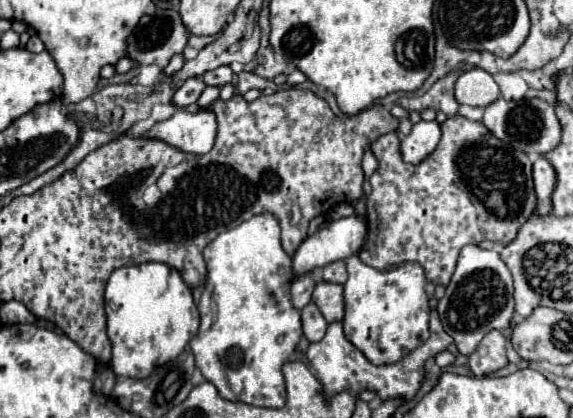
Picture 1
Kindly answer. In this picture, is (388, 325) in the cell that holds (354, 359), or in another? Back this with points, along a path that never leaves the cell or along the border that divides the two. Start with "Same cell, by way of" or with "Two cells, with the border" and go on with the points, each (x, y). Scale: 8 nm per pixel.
Two cells, with the border (342, 322), (345, 337), (359, 351), (362, 351), (363, 355), (371, 363), (384, 365), (400, 361), (407, 353), (416, 349), (429, 338), (430, 309)

